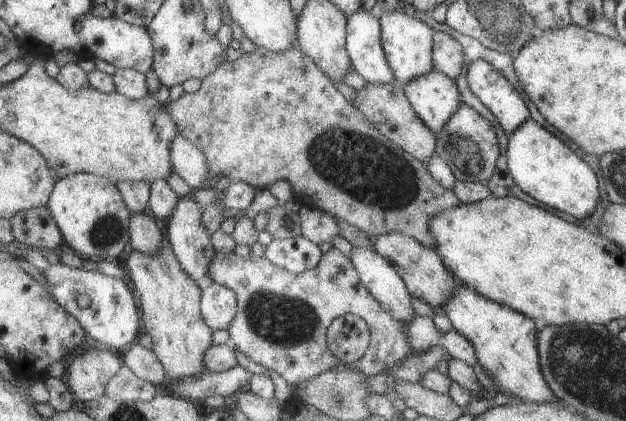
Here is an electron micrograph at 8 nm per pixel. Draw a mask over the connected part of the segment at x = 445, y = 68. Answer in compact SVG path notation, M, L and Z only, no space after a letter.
M432 33L432 67L450 79L462 71L462 45L445 33Z

